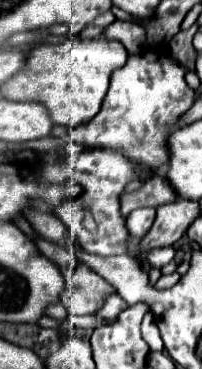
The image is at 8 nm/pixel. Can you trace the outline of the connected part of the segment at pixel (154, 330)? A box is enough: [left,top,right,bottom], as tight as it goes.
[141,312,163,352]

